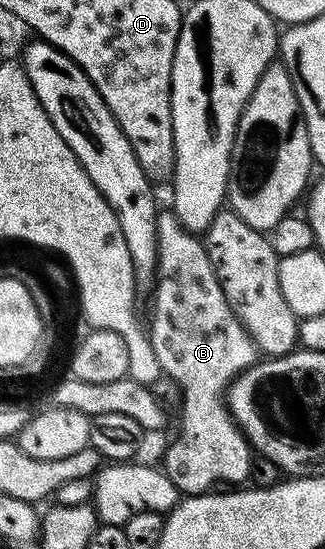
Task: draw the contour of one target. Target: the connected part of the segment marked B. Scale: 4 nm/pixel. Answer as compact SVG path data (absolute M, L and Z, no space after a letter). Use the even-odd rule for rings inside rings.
M159 212L156 219L156 251L158 265L154 268L154 306L150 309L150 349L154 352L153 360L162 369L165 376L176 382L179 390L190 393L206 393L206 397L186 397L182 401L182 426L178 429L178 438L166 449L164 471L172 483L176 483L179 494L201 495L213 490L221 481L231 481L231 486L238 487L250 473L250 443L241 429L235 424L225 404L218 405L220 391L225 390L239 373L250 368L256 361L254 342L246 334L246 329L232 311L218 277L214 273L214 264L206 254L205 244L195 234L190 233L180 224L173 212Z

